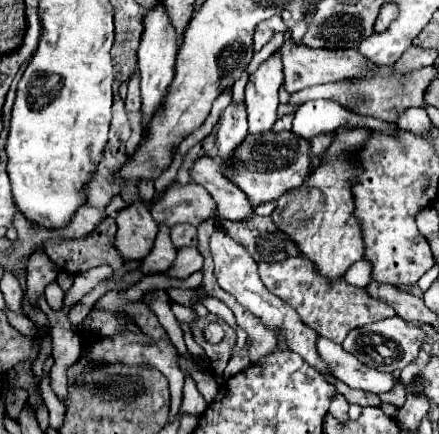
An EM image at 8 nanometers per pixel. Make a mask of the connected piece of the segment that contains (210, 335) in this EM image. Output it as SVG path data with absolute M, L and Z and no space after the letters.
M217 322L209 324L203 333L205 339L212 344L219 343L220 337L224 337L224 331Z

